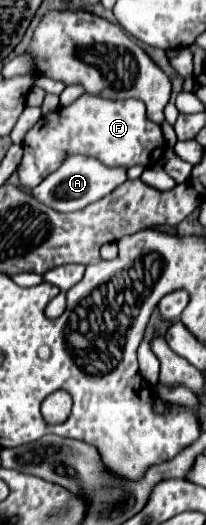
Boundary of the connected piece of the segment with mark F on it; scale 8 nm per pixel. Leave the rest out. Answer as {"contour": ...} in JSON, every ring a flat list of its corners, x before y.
{"contour":[[84,92,70,106,58,108,56,112,42,116,26,132,24,158,22,158,22,164,18,168,22,188,24,190,36,188,48,174,52,174,52,170,56,170,62,164,66,154,92,156,92,158,98,158,106,166,126,166,126,168,130,168,134,164,142,164,144,167,150,167,150,164,156,164,164,154,164,136,162,136,162,128,146,118,144,102,140,102,140,100,106,100,106,98]]}

